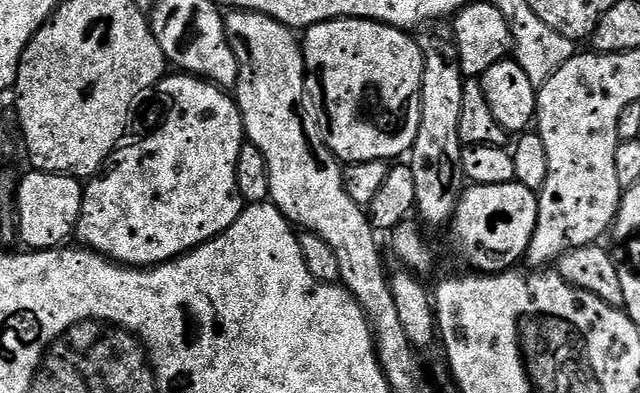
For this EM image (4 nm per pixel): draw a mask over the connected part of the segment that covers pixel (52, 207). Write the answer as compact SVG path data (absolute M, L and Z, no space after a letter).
M50 171L27 172L28 176L16 184L16 230L19 242L25 243L25 248L34 251L50 251L67 244L73 238L76 223L80 220L80 210L84 200L84 187L81 180L71 175L57 175Z

